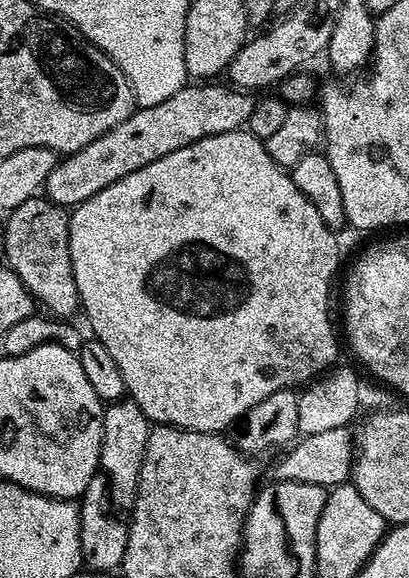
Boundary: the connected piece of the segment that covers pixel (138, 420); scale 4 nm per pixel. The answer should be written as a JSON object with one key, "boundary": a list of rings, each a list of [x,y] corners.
{"boundary":[[[128,399],[111,401],[103,409],[103,435],[101,436],[100,472],[109,483],[110,502],[118,510],[132,510],[137,498],[137,484],[143,467],[151,423],[135,402]]]}

